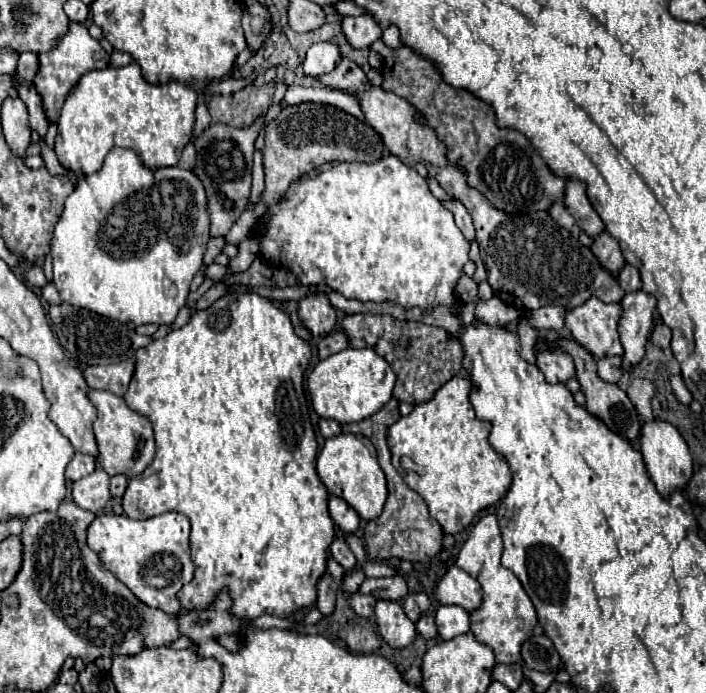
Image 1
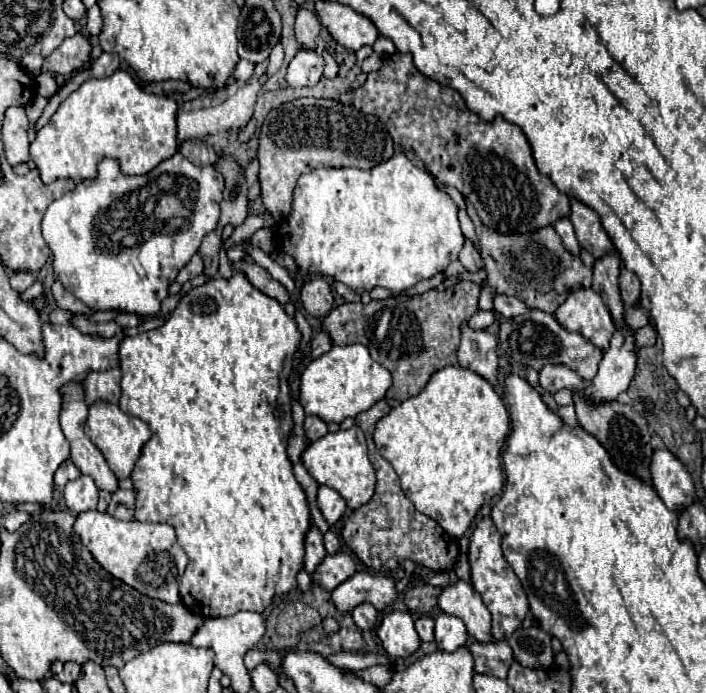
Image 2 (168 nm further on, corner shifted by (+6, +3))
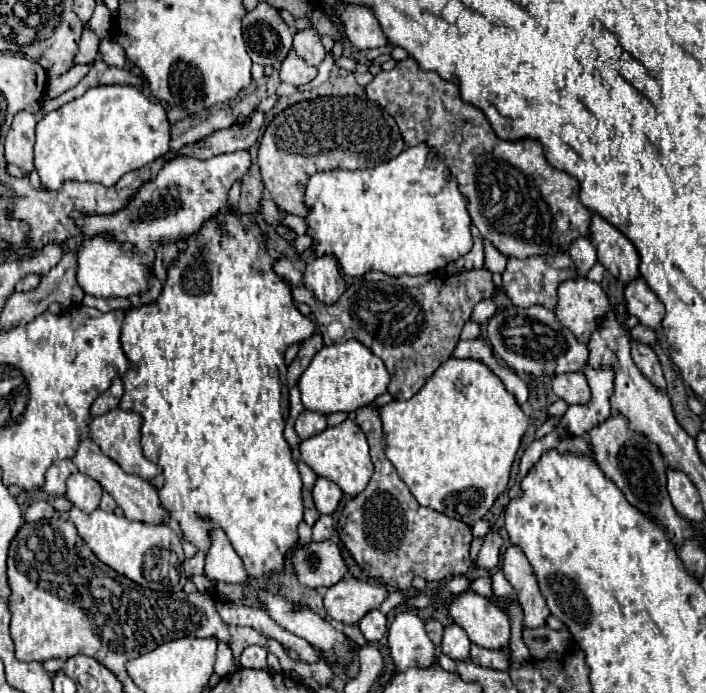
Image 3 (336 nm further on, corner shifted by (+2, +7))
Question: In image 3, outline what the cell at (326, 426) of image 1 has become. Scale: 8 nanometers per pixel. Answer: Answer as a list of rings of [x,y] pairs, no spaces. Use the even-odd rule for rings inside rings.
[[[303,410],[295,422],[295,432],[301,440],[307,440],[319,432],[323,432],[327,428],[327,420],[323,414],[319,412],[311,412],[311,410]]]

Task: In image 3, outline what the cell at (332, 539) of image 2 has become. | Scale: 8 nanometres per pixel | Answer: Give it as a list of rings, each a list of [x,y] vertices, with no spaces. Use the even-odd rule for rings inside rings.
[[[321,516],[315,526],[313,526],[313,540],[321,542],[321,540],[329,540],[333,536],[333,518],[331,516]]]

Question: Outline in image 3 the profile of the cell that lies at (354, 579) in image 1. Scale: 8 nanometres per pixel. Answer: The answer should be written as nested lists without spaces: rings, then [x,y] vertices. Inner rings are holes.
[[[333,540],[311,542],[307,548],[295,548],[291,554],[295,574],[309,588],[329,588],[347,576],[347,564]]]

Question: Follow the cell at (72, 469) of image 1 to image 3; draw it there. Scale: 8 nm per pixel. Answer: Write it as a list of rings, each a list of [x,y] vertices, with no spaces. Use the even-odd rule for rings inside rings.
[[[57,460],[45,474],[43,490],[49,496],[63,496],[65,494],[65,480],[75,472],[77,472],[77,468],[71,460]]]

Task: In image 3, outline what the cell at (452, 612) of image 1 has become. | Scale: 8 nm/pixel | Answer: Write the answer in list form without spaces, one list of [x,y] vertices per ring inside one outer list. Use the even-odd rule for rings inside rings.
[[[459,624],[445,626],[443,642],[441,642],[443,654],[447,654],[451,660],[465,660],[469,658],[469,646],[471,642],[467,638],[467,632],[463,632]]]

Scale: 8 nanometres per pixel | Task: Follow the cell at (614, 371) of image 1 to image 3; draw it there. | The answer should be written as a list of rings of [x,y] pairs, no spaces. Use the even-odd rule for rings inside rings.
[[[503,302],[497,314],[489,320],[487,338],[493,346],[493,352],[515,372],[533,374],[533,376],[553,376],[563,372],[579,372],[587,364],[587,344],[579,342],[571,330],[563,328],[555,318],[555,312],[539,304],[531,308],[515,308],[511,302]]]

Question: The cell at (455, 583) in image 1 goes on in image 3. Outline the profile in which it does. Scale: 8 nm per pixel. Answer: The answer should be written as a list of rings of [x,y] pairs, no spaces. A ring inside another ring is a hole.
[[[467,590],[451,600],[449,614],[467,632],[473,644],[491,650],[509,644],[507,614],[485,596]]]

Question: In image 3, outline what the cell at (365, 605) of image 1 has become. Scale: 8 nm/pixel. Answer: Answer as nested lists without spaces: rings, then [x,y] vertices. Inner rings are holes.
[[[379,610],[367,612],[367,614],[361,618],[359,628],[361,628],[363,636],[365,636],[369,642],[379,642],[379,640],[385,636],[385,632],[387,632],[385,614],[381,614]]]

